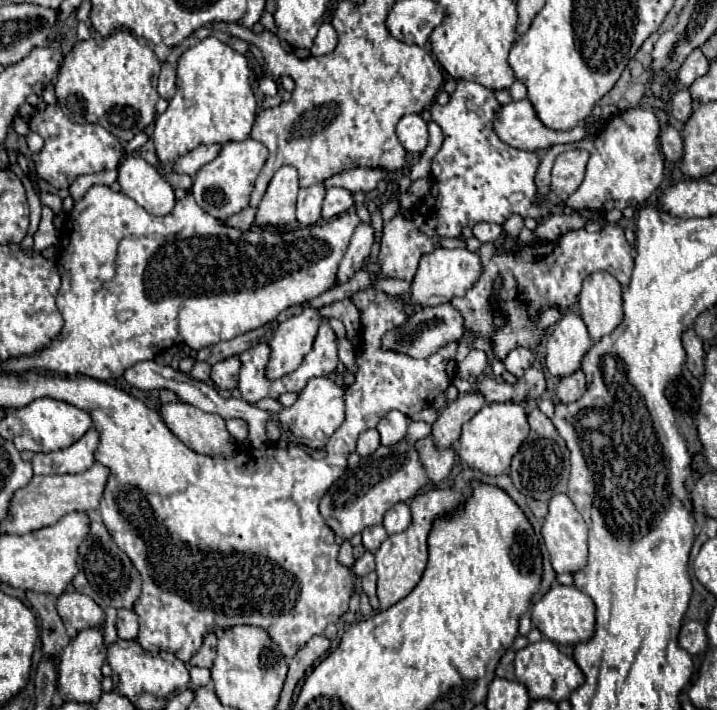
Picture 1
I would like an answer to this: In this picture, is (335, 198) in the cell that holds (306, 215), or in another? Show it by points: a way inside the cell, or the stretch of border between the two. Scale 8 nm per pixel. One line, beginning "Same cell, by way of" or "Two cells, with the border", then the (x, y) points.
Two cells, with the border (322, 221), (322, 203), (327, 190)

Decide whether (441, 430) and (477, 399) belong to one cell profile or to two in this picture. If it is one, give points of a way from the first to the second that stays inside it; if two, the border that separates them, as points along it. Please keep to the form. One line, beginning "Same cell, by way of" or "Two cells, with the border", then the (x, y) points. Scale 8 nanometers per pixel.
Same cell, by way of (457, 412)

